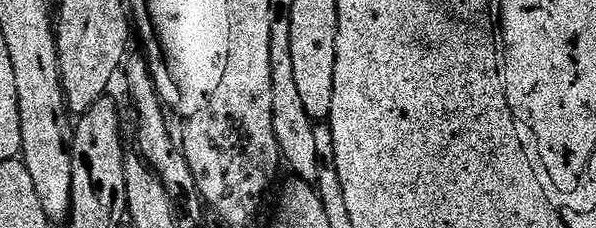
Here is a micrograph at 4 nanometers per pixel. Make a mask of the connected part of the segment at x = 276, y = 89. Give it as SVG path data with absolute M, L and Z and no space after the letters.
M277 17L271 29L271 97L273 98L273 124L282 160L296 178L316 184L323 166L321 154L315 145L315 120L303 109L299 89L295 86L295 69L291 65L291 25L288 18Z

